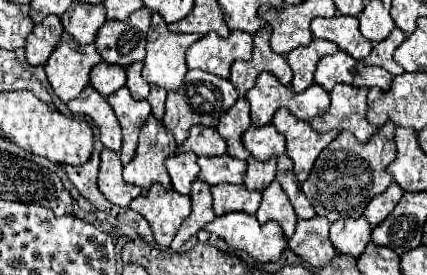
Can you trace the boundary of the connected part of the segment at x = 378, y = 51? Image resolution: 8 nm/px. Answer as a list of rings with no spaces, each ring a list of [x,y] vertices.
[[[395,28],[385,40],[381,40],[381,42],[377,42],[377,44],[373,46],[373,52],[371,52],[363,62],[365,62],[367,66],[381,66],[381,68],[385,68],[387,72],[391,72],[393,76],[403,74],[403,68],[397,66],[395,60],[393,60],[393,52],[395,52],[395,48],[397,48],[403,40],[405,40],[405,34],[403,34],[399,28]]]

